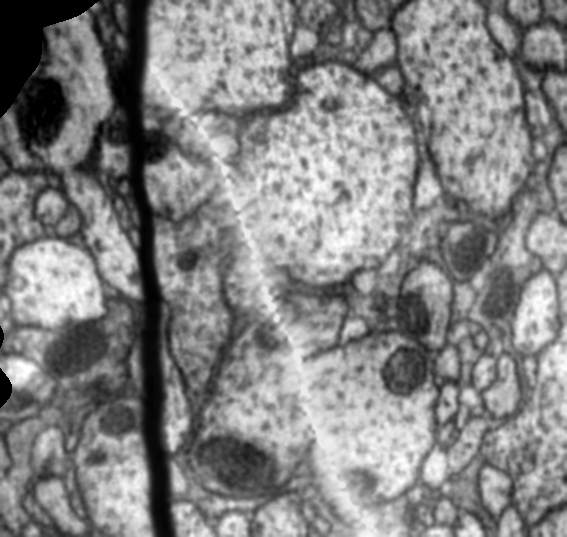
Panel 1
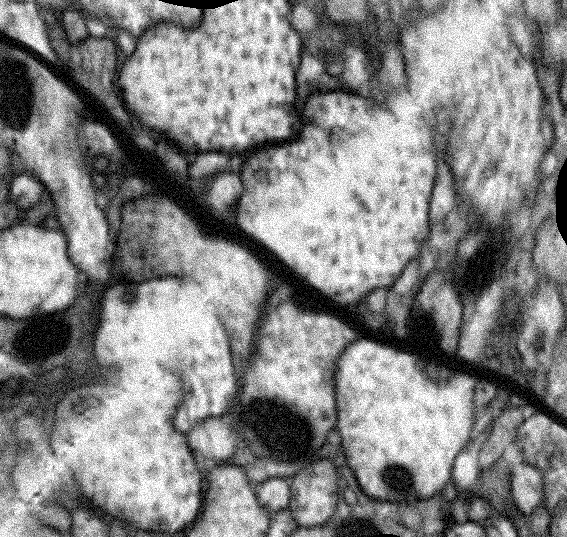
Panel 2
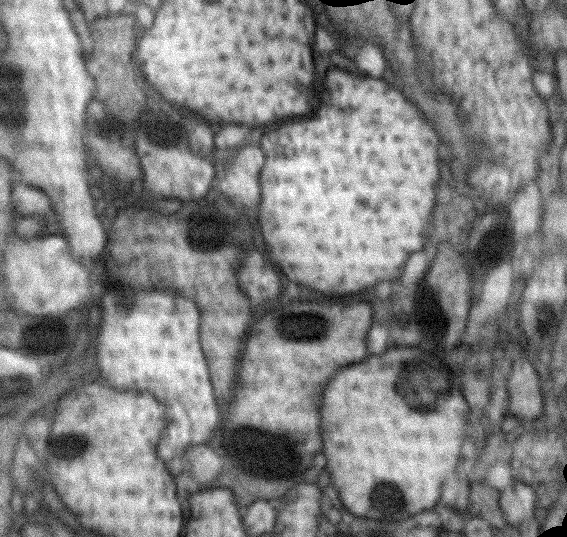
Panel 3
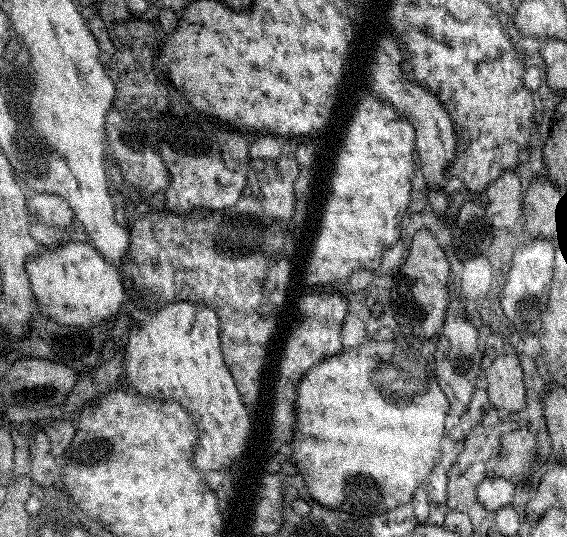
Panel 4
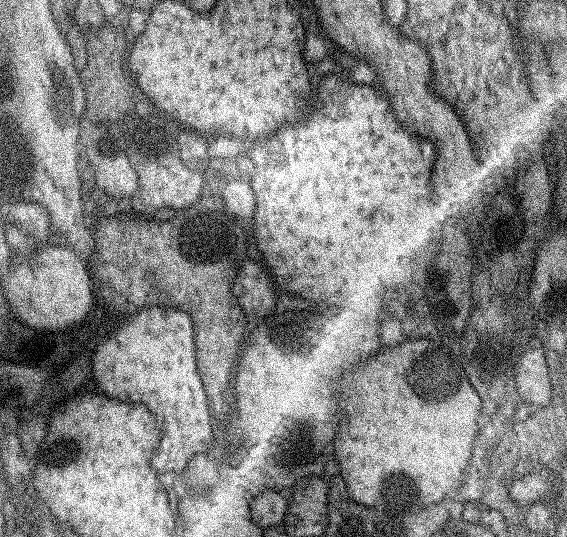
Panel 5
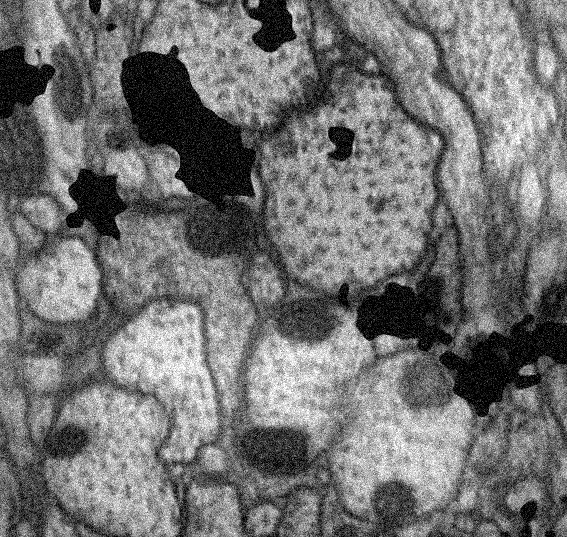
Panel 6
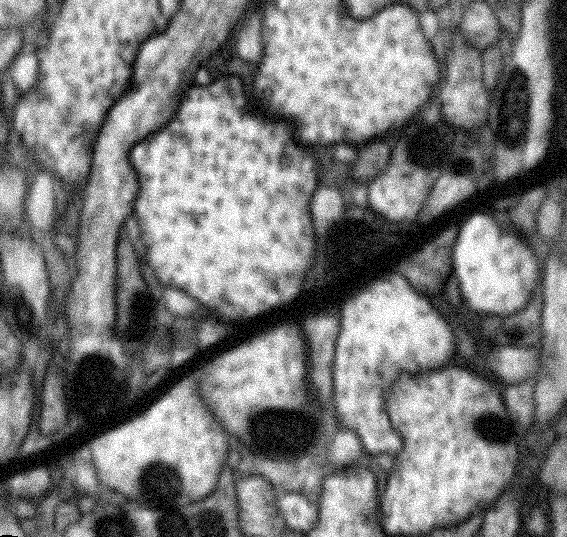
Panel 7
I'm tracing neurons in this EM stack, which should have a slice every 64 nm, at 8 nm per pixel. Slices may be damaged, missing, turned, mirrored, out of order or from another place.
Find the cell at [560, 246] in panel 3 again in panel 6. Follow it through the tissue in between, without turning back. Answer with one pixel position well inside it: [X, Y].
[565, 197]

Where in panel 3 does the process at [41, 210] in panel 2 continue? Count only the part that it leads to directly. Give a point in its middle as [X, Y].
[30, 227]

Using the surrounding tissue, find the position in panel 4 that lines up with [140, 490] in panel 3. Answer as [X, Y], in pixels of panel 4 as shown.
[174, 500]

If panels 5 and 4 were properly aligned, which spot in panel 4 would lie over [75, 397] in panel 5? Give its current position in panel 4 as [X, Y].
[109, 395]

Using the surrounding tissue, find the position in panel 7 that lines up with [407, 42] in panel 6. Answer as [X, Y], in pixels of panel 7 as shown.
[165, 54]

